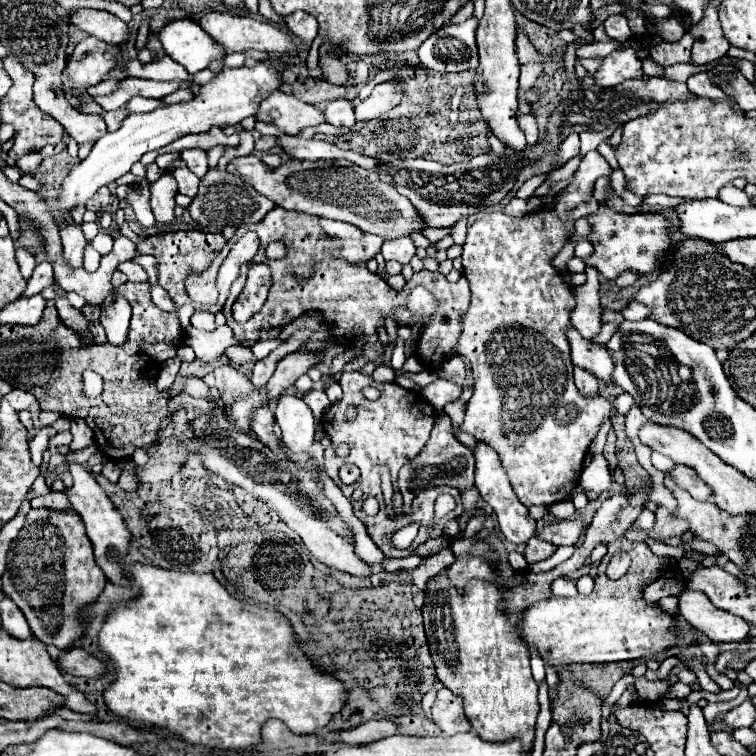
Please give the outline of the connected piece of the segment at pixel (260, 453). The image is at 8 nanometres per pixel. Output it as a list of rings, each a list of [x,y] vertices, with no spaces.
[[[249,396],[249,400],[237,400],[237,404],[231,406],[229,414],[225,410],[213,408],[211,418],[195,420],[195,438],[183,440],[183,446],[189,452],[197,452],[207,470],[245,488],[267,508],[275,510],[281,516],[281,520],[287,522],[287,526],[291,526],[291,530],[295,530],[303,538],[305,546],[319,562],[323,562],[329,568],[349,572],[353,576],[371,576],[371,566],[355,554],[351,526],[339,518],[333,502],[317,488],[313,478],[293,462],[279,460],[265,444],[253,440],[247,434],[247,430],[251,428],[249,418],[257,404],[261,404],[261,398]]]

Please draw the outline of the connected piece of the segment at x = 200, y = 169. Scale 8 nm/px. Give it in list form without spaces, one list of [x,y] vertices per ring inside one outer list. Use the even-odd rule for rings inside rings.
[[[193,148],[193,150],[183,150],[181,158],[187,162],[189,170],[193,170],[199,178],[205,176],[205,172],[209,170],[207,166],[207,152],[201,148]]]

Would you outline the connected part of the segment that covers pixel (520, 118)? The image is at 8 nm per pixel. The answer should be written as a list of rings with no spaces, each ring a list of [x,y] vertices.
[[[517,112],[517,124],[519,128],[525,132],[527,136],[527,144],[535,144],[537,138],[539,138],[539,128],[537,128],[537,120],[535,116],[529,112],[529,114],[521,114]]]

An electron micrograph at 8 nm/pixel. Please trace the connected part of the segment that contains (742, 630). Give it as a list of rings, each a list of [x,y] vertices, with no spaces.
[[[681,592],[679,612],[713,642],[743,642],[749,634],[749,624],[743,618],[715,608],[703,592]]]

